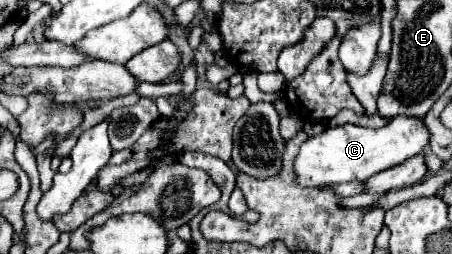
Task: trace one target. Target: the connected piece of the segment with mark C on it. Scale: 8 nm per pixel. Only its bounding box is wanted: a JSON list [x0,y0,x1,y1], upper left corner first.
[294,116,428,188]

